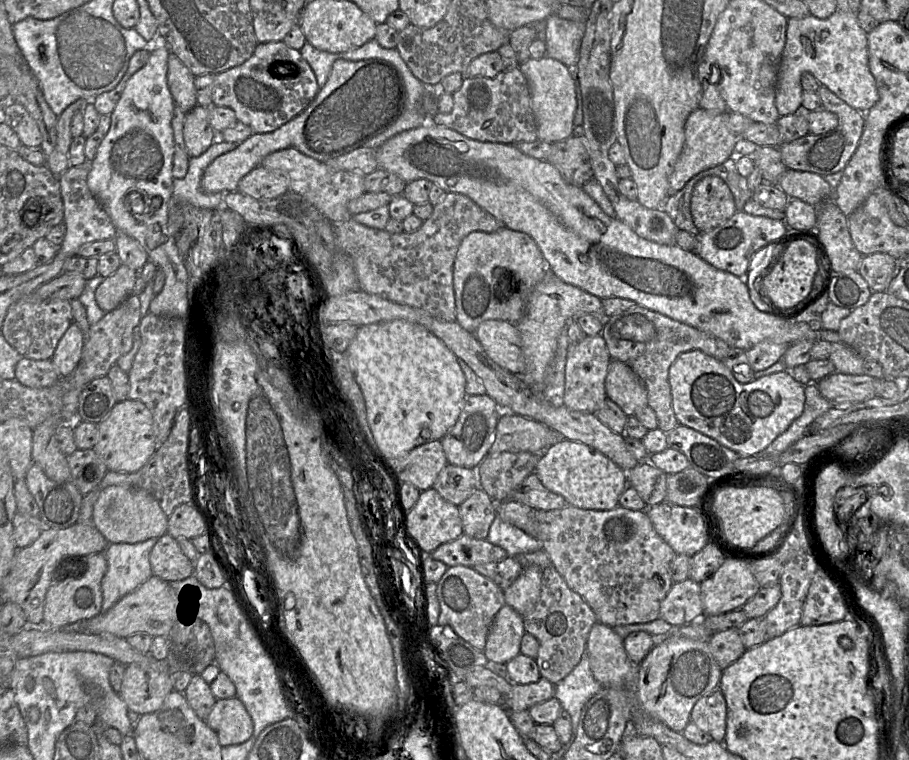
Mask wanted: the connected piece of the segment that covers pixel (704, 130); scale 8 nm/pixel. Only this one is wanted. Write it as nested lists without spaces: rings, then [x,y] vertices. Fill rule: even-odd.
[[[697,108],[690,113],[685,123],[684,133],[684,147],[669,178],[669,196],[676,194],[698,173],[735,157],[734,148],[739,139],[739,136],[727,127],[727,111],[719,114],[702,108]]]

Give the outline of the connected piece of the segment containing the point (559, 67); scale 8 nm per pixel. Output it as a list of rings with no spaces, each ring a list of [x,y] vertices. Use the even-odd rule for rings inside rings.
[[[547,55],[538,59],[529,58],[519,65],[519,69],[529,85],[538,140],[553,144],[571,137],[577,108],[576,80],[573,70]]]

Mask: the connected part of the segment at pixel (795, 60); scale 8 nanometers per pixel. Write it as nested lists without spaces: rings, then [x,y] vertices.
[[[836,10],[827,19],[819,19],[811,14],[804,18],[788,19],[775,96],[780,116],[804,111],[801,77],[805,72],[811,73],[820,85],[864,114],[879,99],[876,81],[869,68],[867,33],[859,25],[857,14]]]

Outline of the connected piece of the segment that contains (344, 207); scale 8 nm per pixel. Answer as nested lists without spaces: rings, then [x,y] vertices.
[[[294,148],[273,152],[266,156],[260,165],[284,176],[289,191],[306,198],[332,223],[342,223],[352,219],[348,210],[349,202],[365,193],[364,176],[366,175],[334,170],[326,163],[308,157]]]

